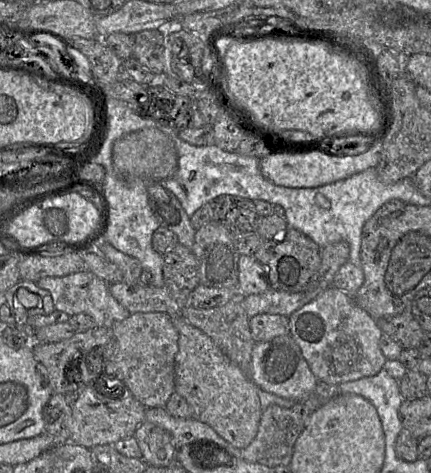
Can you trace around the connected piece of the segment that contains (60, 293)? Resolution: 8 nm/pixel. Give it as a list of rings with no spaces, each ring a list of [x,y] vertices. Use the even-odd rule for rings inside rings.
[[[86,269],[62,277],[44,277],[36,284],[51,294],[55,310],[69,316],[87,314],[93,318],[97,327],[111,328],[130,315],[130,312],[112,296],[110,285]]]

